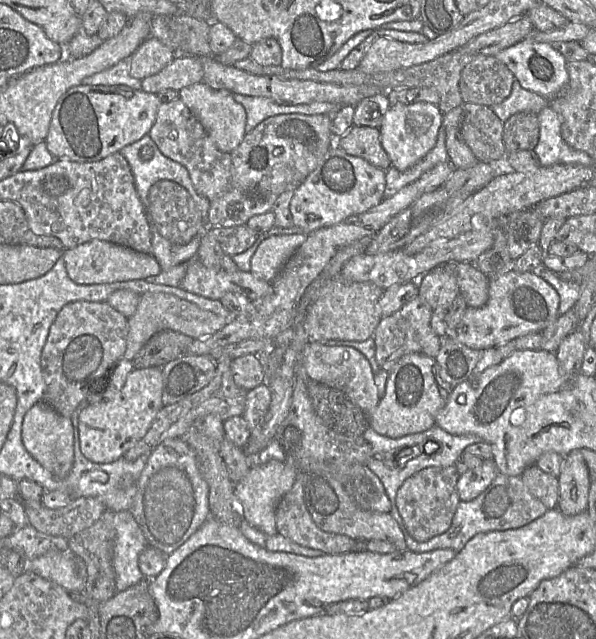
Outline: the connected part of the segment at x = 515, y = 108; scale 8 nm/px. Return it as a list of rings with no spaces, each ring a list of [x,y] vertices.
[[[515,79],[509,96],[490,108],[504,123],[516,113],[531,112],[537,115],[543,107],[549,106],[550,100],[522,88],[518,80]]]

